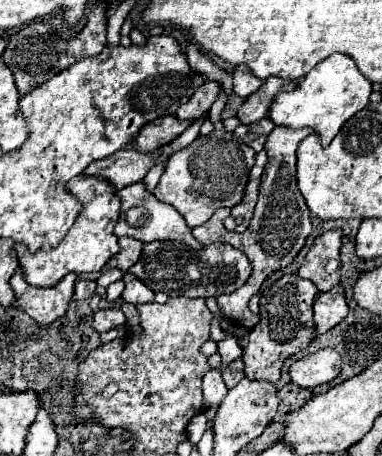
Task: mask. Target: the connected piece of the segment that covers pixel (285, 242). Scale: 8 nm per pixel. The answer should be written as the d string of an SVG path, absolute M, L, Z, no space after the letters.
M274 127L274 131L268 135L264 149L268 155L268 163L264 167L262 173L262 183L260 183L260 197L254 209L254 217L248 225L248 229L240 235L234 235L230 231L226 231L222 227L222 219L226 215L226 209L218 209L210 221L206 221L200 227L192 229L194 239L198 239L198 243L206 245L206 243L230 243L234 249L242 251L248 261L252 263L252 275L250 279L236 289L234 293L228 295L218 295L216 303L222 311L224 317L228 317L234 325L238 327L246 327L252 329L258 325L260 317L256 313L252 313L248 309L248 301L254 293L258 293L260 285L276 271L286 269L294 257L300 253L300 249L304 247L310 231L312 231L312 223L310 223L310 211L302 199L302 193L296 187L296 147L298 143L310 135L310 129L288 129L288 127Z

